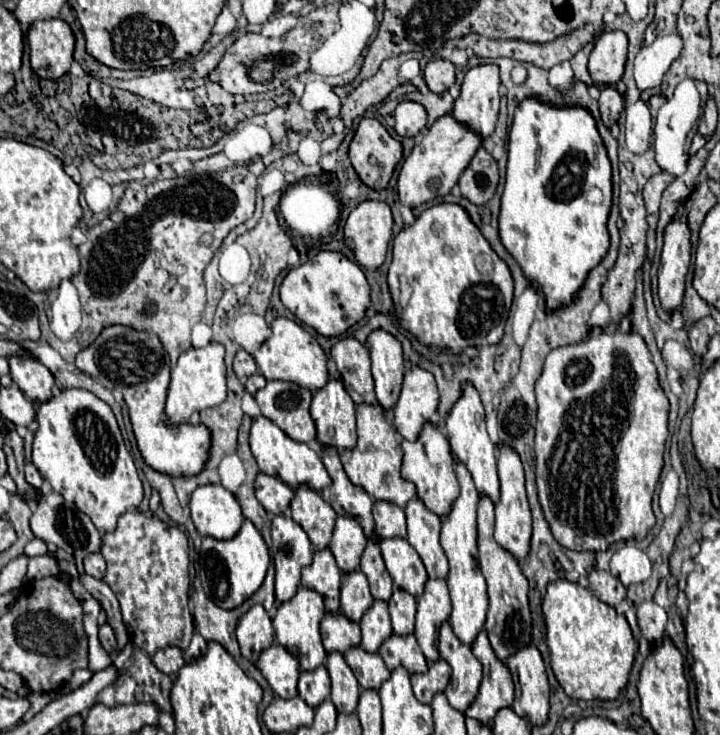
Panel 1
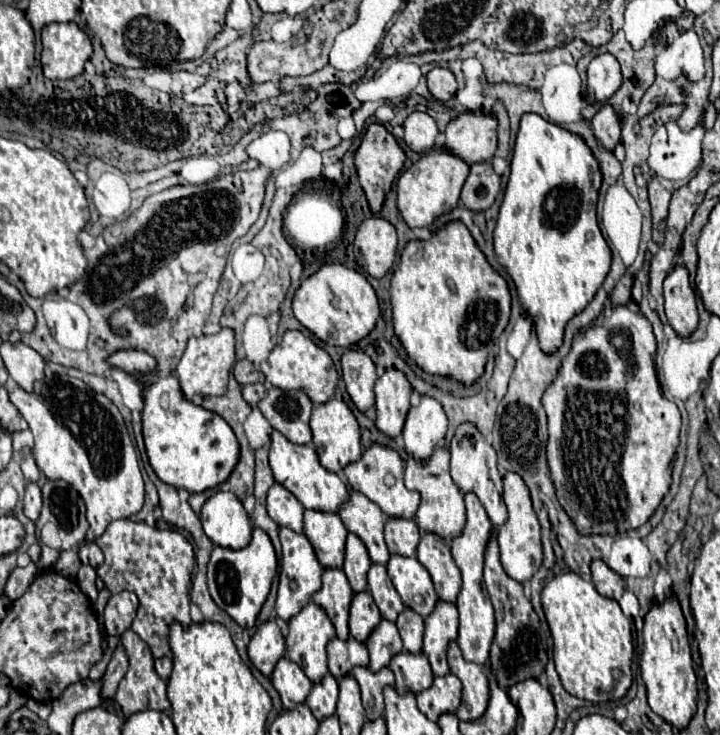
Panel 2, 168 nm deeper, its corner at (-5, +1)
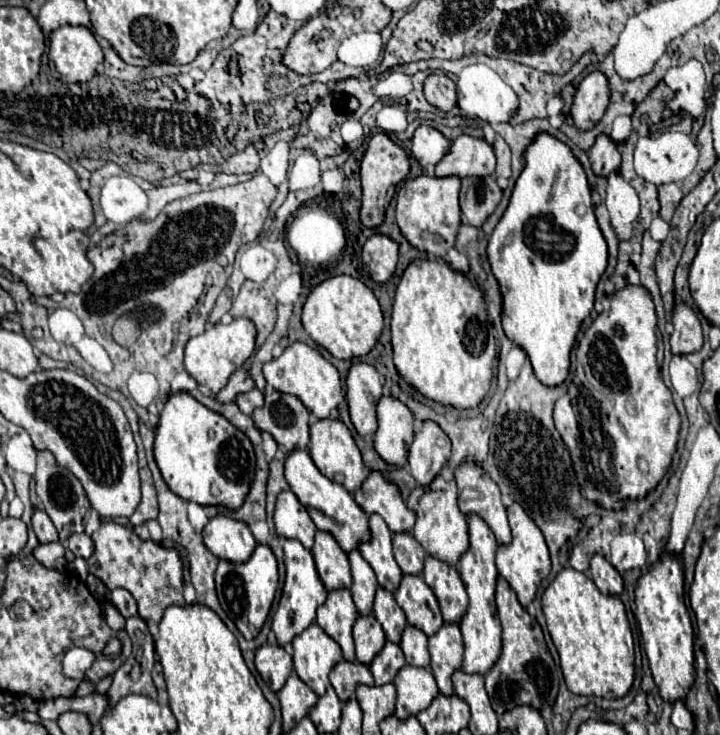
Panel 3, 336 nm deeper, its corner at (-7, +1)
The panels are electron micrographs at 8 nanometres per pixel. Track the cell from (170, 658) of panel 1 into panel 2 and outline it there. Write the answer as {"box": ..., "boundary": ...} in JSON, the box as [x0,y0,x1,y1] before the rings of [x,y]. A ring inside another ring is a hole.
{"box":[156,657,172,681],"boundary":[[[160,657],[156,659],[156,673],[166,681],[170,677],[170,671],[172,671],[172,659],[170,657]]]}

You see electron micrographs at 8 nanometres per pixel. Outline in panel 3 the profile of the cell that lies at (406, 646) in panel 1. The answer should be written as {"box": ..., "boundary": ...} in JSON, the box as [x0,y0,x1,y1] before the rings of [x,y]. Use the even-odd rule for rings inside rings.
{"box":[396,665,440,719],"boundary":[[[404,665],[396,673],[396,689],[398,689],[398,699],[396,699],[396,715],[400,719],[408,715],[416,715],[428,703],[440,695],[438,685],[434,681],[434,675],[428,667],[414,667],[414,665]]]}

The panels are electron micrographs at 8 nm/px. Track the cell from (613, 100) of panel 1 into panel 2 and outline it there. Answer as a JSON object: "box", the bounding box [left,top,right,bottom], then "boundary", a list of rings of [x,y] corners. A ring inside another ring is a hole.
{"box":[592,105,620,151],"boundary":[[[602,105],[600,111],[594,115],[592,129],[602,149],[614,151],[614,147],[620,143],[620,119],[610,105]]]}

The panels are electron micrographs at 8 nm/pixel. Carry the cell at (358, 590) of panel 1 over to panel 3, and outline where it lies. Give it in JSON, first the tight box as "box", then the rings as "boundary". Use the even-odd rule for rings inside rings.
{"box":[352,613,386,663],"boundary":[[[372,613],[358,615],[352,633],[356,643],[356,659],[360,659],[360,663],[372,663],[372,659],[376,657],[376,651],[380,651],[380,647],[384,647],[386,643],[386,635],[378,619]]]}

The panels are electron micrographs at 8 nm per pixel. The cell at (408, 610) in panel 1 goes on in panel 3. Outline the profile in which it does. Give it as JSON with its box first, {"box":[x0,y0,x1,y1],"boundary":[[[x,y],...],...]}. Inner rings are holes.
{"box":[400,625,430,667],"boundary":[[[408,625],[404,629],[404,633],[402,633],[400,647],[402,647],[404,655],[406,655],[406,663],[412,663],[416,667],[428,667],[430,665],[428,637],[420,629]]]}

